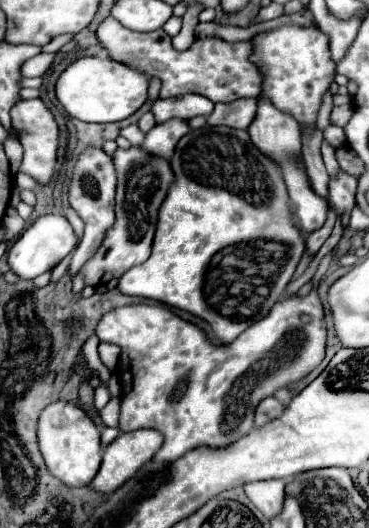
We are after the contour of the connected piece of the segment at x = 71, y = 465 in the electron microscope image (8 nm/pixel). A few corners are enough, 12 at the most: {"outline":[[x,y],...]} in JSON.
{"outline":[[75,402],[39,418],[47,470],[87,486],[101,464],[99,428]]}

